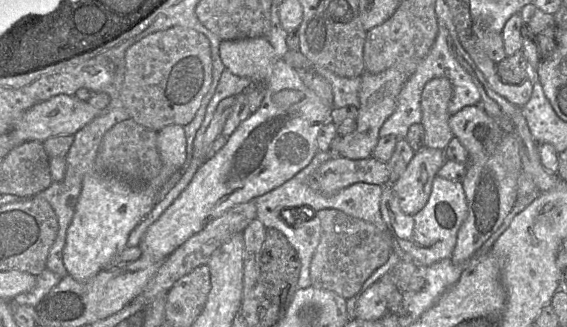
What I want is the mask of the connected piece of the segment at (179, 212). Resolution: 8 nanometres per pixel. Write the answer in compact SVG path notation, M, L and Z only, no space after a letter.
M266 37L240 40L221 40L220 57L233 74L249 78L253 85L264 89L264 97L256 111L242 121L227 138L224 146L195 172L189 185L175 201L146 230L140 244L144 259L163 263L178 247L205 225L237 204L253 201L256 197L282 185L305 168L318 152L316 138L320 128L330 121L329 108L299 77L299 72L277 56Z

